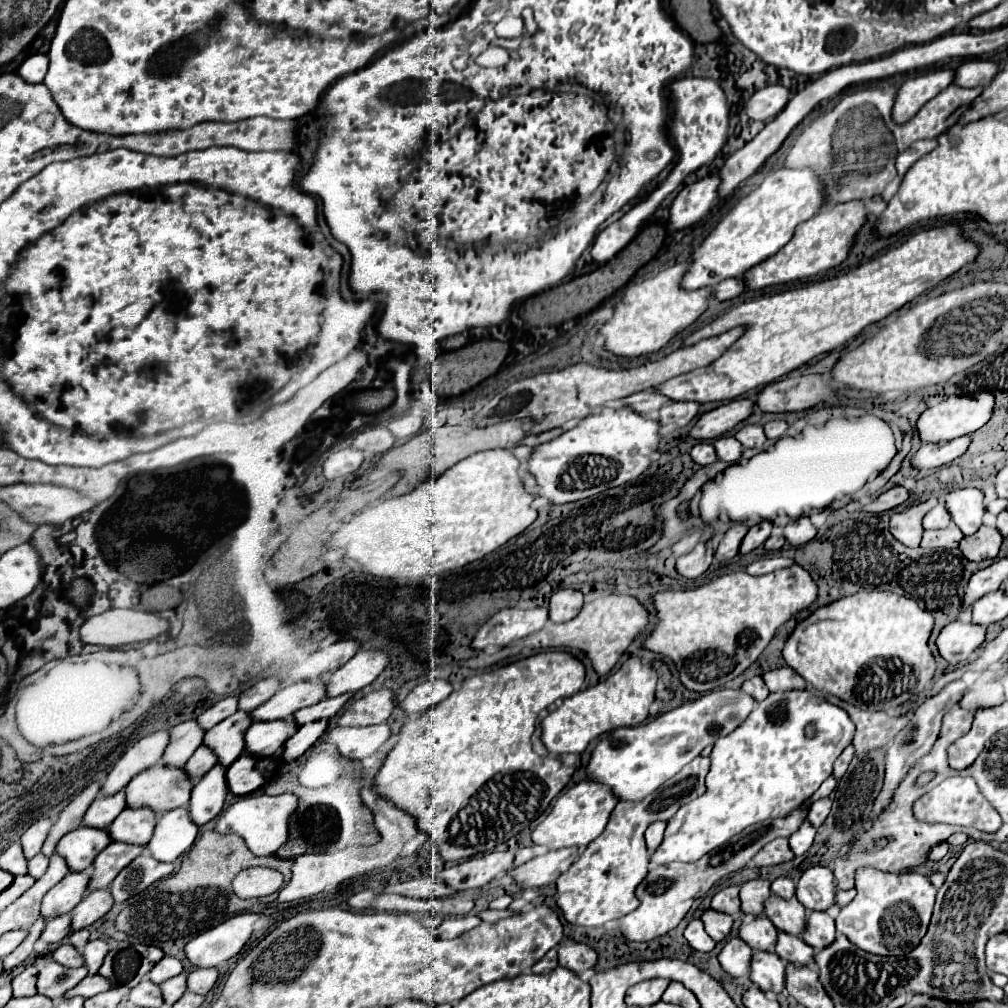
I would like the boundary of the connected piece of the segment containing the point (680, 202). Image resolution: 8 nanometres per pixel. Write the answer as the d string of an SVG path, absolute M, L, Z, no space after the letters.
M710 173L704 179L686 185L676 195L670 207L668 225L672 229L684 229L700 221L718 199L718 187L720 187L718 173Z

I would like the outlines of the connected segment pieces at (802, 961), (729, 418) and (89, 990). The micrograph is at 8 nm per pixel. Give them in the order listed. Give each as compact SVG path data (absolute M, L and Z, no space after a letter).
M778 931L778 939L776 939L776 947L774 947L776 955L780 959L784 959L786 963L796 963L796 965L812 965L812 955L814 949L810 945L806 945L800 937Z
M736 399L726 405L720 405L704 415L700 415L698 423L688 433L688 439L694 441L714 441L728 431L732 431L738 423L742 423L752 413L754 403L750 399Z
M96 975L96 977L86 977L82 979L82 983L78 983L78 987L74 987L74 991L68 991L66 997L94 997L98 993L104 993L112 989L112 983L108 979L102 979L102 975Z

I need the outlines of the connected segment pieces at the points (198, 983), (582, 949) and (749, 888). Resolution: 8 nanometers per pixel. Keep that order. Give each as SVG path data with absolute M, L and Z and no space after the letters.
M194 969L188 975L188 989L192 993L206 995L214 987L216 979L218 979L218 971L216 969Z
M562 941L562 959L560 959L562 967L568 967L570 971L582 973L590 967L596 965L596 953L592 947L576 943L576 941Z
M750 879L740 885L740 901L742 911L746 915L760 915L762 903L770 897L770 881L768 879Z

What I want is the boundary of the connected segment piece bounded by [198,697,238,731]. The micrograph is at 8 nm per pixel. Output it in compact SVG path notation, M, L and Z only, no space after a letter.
M226 697L218 703L214 703L210 709L206 709L200 717L198 717L198 723L202 729L212 729L216 723L220 723L222 719L234 715L238 711L238 697Z

